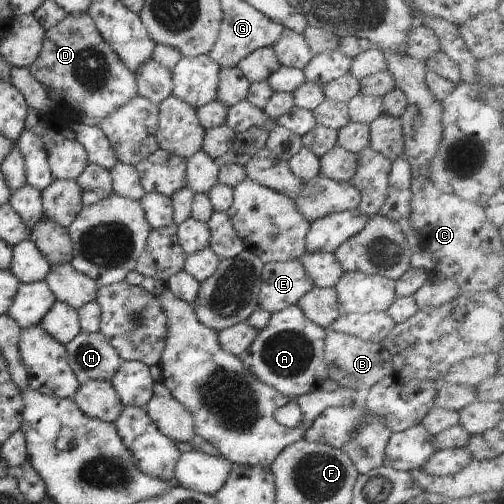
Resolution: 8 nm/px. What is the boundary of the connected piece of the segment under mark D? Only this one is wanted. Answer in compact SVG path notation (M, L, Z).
M87 13L67 14L59 24L46 31L43 50L28 70L46 88L47 96L56 107L60 106L62 110L66 110L67 116L74 122L90 126L98 126L108 114L124 107L137 95L135 74L122 63L120 56L100 35L96 24Z

